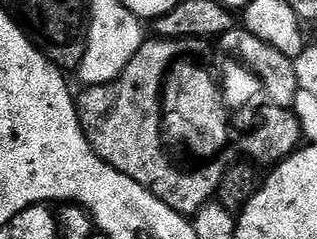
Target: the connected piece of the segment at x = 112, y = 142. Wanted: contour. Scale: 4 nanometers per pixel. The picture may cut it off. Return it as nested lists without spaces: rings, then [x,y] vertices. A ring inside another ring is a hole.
[[[145,39],[139,46],[135,58],[127,62],[123,74],[106,84],[90,84],[84,89],[82,96],[76,97],[77,117],[89,144],[93,147],[93,153],[100,160],[107,162],[115,170],[127,174],[127,178],[135,178],[139,186],[151,190],[159,202],[167,202],[171,210],[175,210],[181,216],[194,217],[204,204],[210,203],[216,197],[223,178],[230,170],[230,161],[225,158],[214,158],[198,163],[194,172],[184,172],[181,168],[173,165],[169,157],[170,149],[163,135],[163,89],[165,77],[170,68],[178,63],[179,56],[169,52],[170,45],[165,42],[154,42],[152,39]]]

